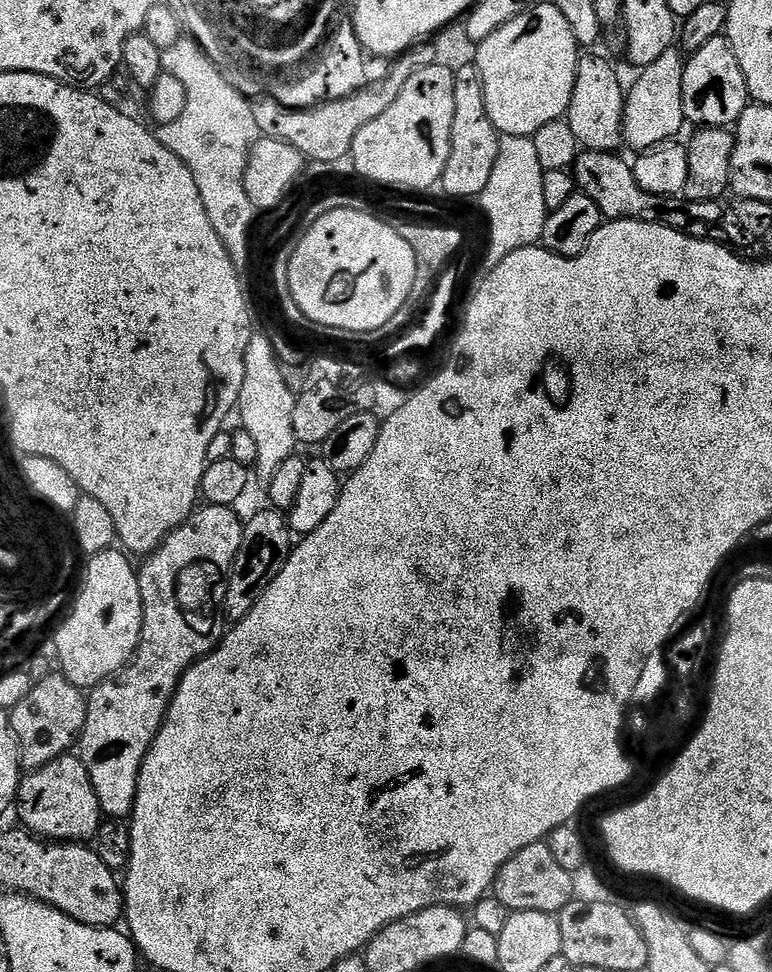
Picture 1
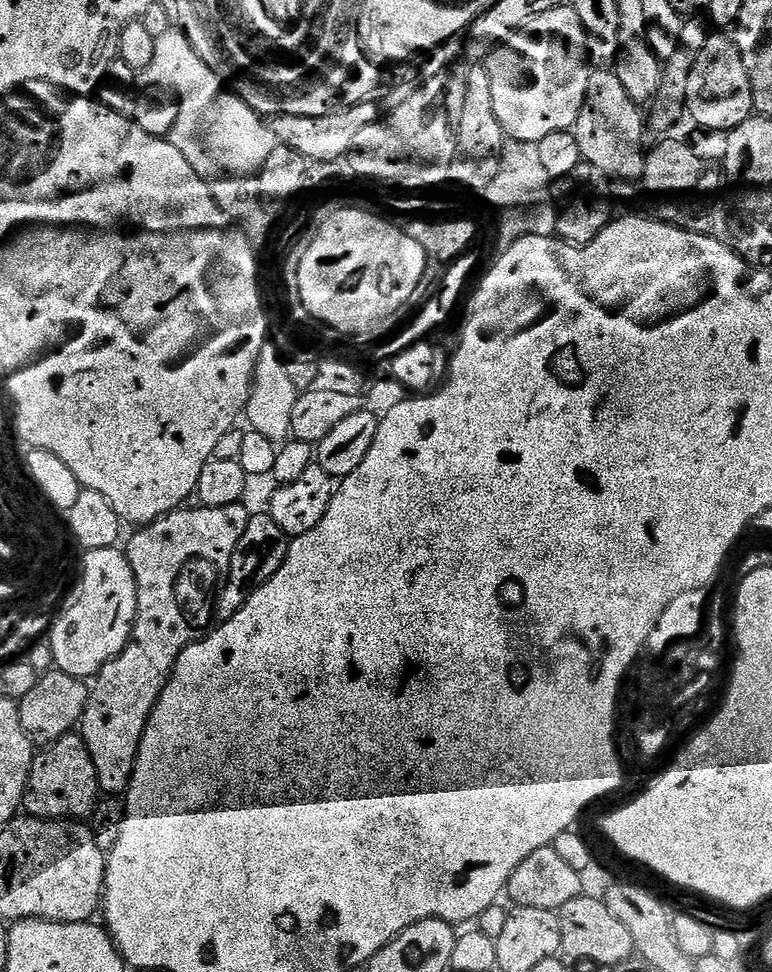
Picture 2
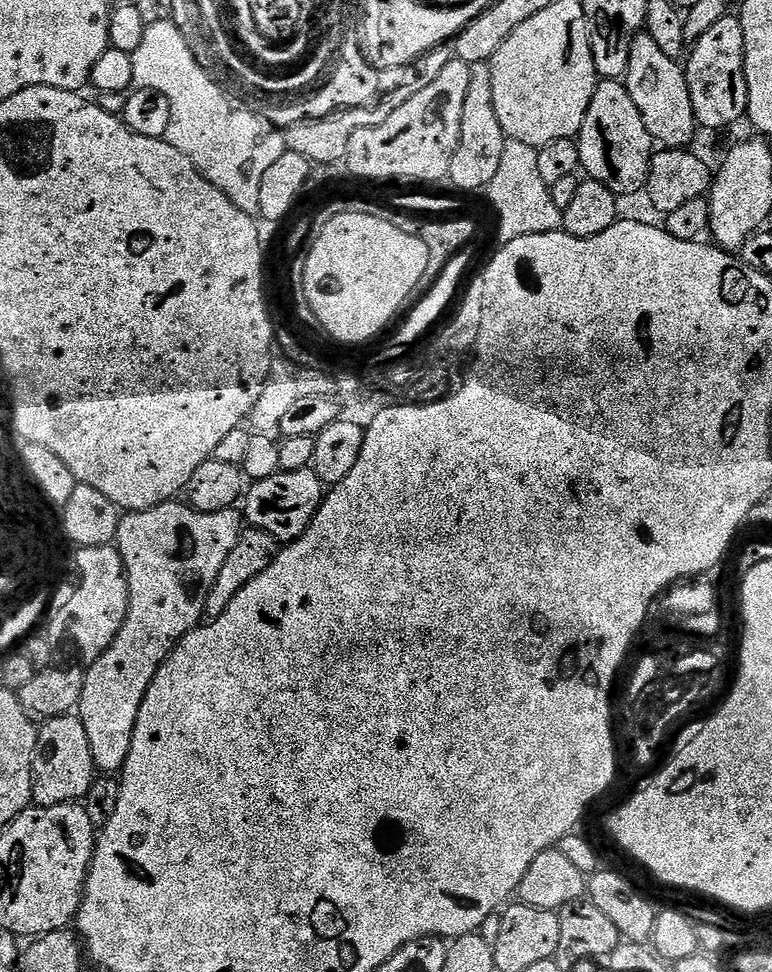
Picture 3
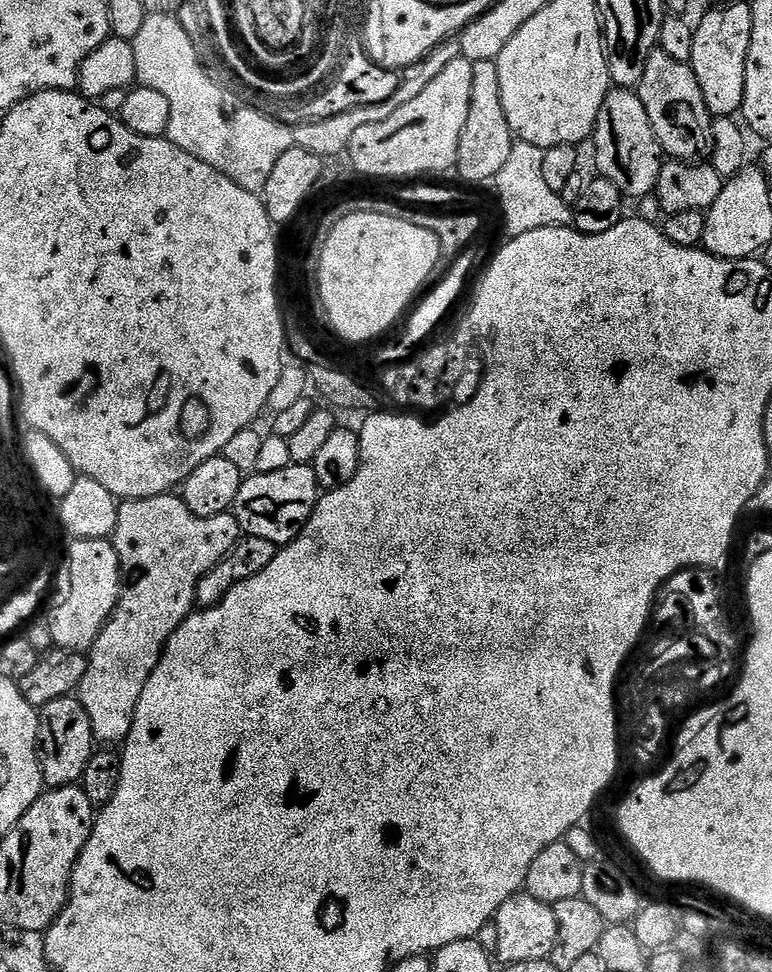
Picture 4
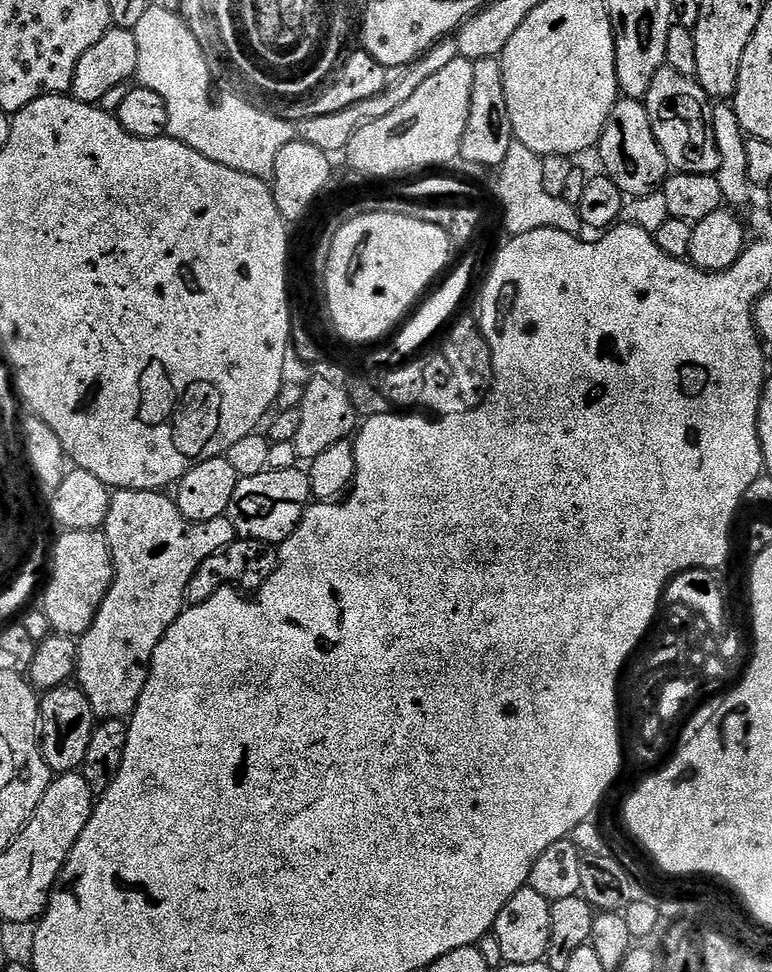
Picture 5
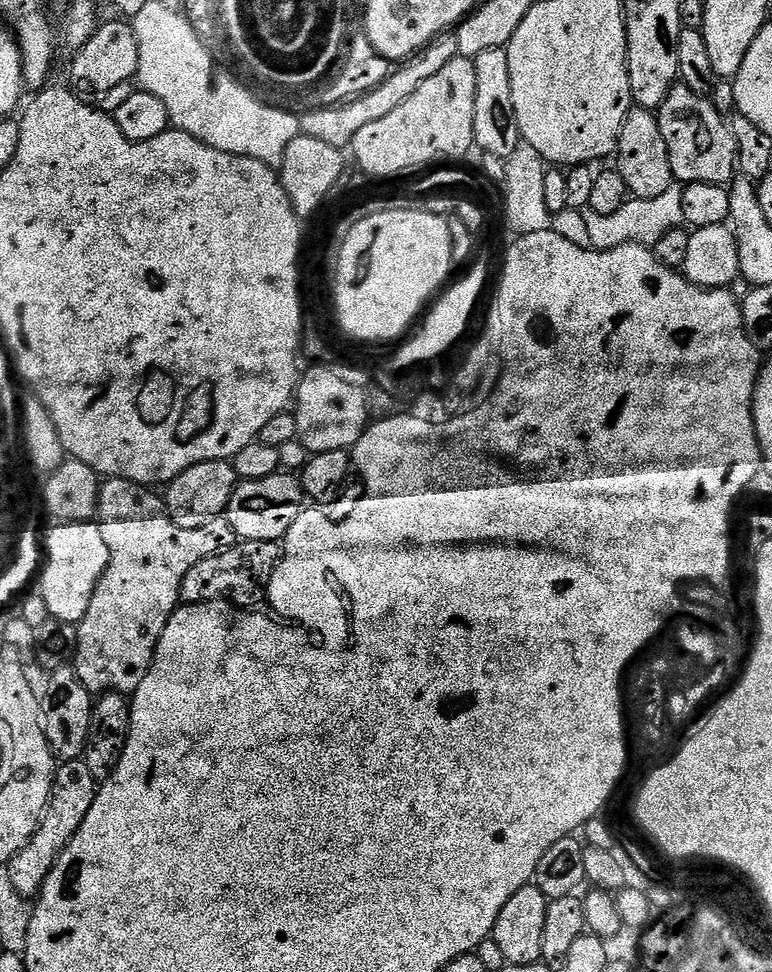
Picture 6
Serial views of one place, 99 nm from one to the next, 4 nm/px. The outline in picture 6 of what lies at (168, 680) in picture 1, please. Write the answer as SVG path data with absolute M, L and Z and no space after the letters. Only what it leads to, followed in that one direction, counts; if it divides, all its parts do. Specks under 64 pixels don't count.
M115 478L105 479L100 485L96 520L102 530L102 539L106 541L106 550L110 550L110 562L94 590L94 598L90 598L86 618L76 625L78 646L74 661L82 686L93 694L131 694L142 686L142 678L146 678L154 662L158 638L162 638L162 630L166 630L170 618L181 607L182 578L186 578L202 558L225 552L238 543L236 532L224 516L214 518L214 522L206 522L206 526L198 526L198 530L182 530L182 526L174 526L163 499L152 492L155 491L151 487Z

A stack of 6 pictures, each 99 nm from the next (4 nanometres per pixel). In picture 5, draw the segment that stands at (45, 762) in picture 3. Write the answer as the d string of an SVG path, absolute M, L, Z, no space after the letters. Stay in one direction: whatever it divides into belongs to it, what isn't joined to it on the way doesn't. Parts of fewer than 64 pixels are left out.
M69 682L43 693L39 701L38 735L40 749L48 764L48 769L53 774L77 771L83 765L86 750L90 747L92 731L96 729L98 723L86 694L75 683Z

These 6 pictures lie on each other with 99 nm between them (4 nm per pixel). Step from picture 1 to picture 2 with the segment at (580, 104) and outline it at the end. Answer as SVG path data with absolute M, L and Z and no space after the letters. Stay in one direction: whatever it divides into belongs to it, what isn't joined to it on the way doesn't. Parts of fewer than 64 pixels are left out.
M596 70L589 75L586 86L586 102L582 102L582 110L578 114L578 122L575 126L578 138L578 150L582 150L582 161L592 168L597 168L604 176L613 176L612 180L636 182L644 175L644 128L646 132L646 116L642 113L641 105L635 104L626 94L626 86L618 82L615 71Z

